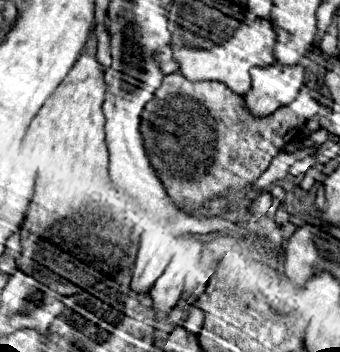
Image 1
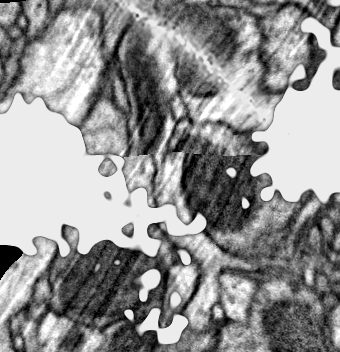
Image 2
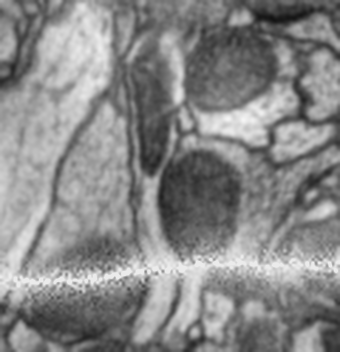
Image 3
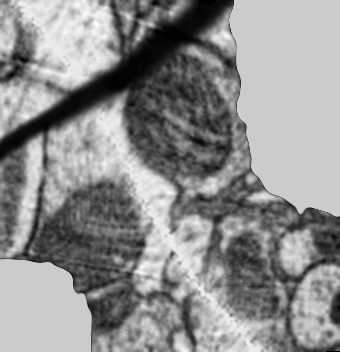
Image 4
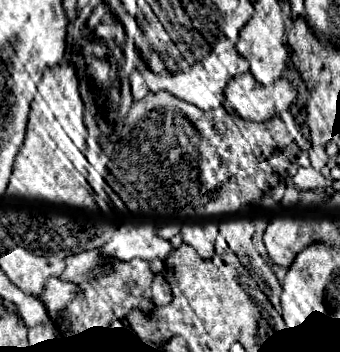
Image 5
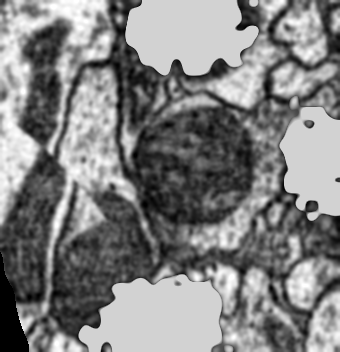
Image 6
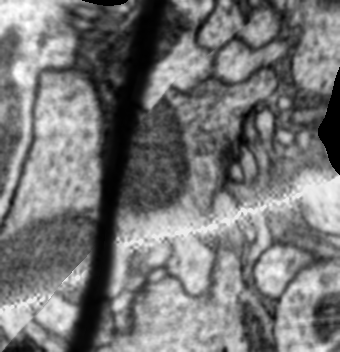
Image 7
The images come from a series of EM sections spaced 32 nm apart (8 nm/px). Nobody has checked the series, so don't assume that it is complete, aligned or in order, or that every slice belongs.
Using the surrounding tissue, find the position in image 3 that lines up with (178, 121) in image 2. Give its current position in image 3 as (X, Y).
(183, 135)

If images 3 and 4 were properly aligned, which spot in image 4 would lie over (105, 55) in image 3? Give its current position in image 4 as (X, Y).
(103, 36)

